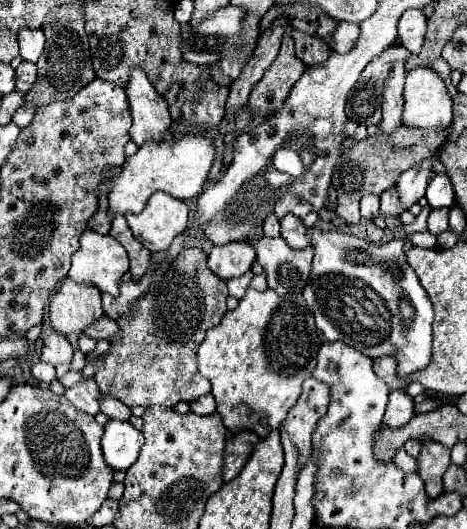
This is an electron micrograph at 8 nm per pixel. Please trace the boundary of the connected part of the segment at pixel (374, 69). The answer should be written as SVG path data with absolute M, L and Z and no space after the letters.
M393 45L375 57L355 83L355 89L349 93L345 113L349 119L361 119L367 125L379 125L381 121L381 95L383 83L389 75L393 61L409 61L411 53L403 45Z

